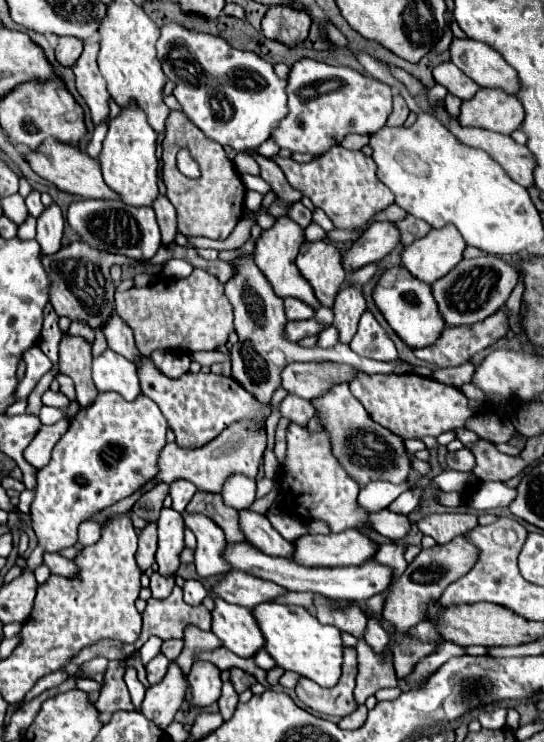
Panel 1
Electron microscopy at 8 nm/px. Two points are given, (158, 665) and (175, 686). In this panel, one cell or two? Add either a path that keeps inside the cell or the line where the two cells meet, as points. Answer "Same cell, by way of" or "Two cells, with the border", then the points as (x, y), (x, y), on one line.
Two cells, with the border (151, 686), (160, 684), (162, 681), (164, 681), (165, 676), (168, 672), (168, 667), (170, 666), (170, 662)

